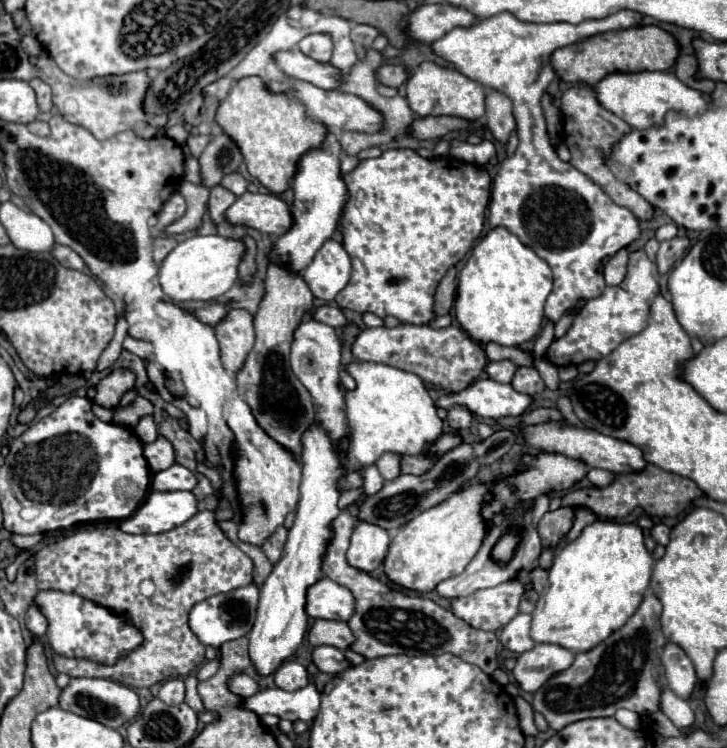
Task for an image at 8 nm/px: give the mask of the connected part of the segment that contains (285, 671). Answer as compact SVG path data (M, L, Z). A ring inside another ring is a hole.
M287 660L275 672L275 684L277 684L277 688L283 688L287 692L295 692L295 690L303 688L305 684L309 684L309 674L307 674L305 666L301 666L299 662Z

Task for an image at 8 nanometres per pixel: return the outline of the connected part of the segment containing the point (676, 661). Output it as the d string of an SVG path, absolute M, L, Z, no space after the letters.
M673 642L665 644L663 652L663 666L665 666L665 676L667 676L667 686L679 696L679 698L689 698L695 684L695 666L689 660L689 656Z

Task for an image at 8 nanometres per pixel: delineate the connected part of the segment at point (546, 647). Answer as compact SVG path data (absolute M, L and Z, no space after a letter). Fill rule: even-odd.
M535 644L533 650L527 650L517 658L513 676L525 692L537 692L537 688L541 688L549 676L569 668L573 660L575 652L569 652L567 648L557 644Z

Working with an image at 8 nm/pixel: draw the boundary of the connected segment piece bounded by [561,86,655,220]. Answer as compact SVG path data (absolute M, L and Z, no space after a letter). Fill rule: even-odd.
M573 86L567 88L563 92L561 98L561 110L565 114L565 142L571 150L571 158L573 158L573 166L577 170L581 170L585 176L589 176L599 188L603 188L603 192L619 206L625 206L633 212L633 216L637 216L639 220L651 220L655 214L655 206L649 204L639 192L633 192L627 184L619 182L611 168L607 166L609 156L613 152L613 146L631 132L631 126L625 124L625 120L621 120L619 116L615 116L613 112L601 108L601 102L597 100L597 94L591 86Z

